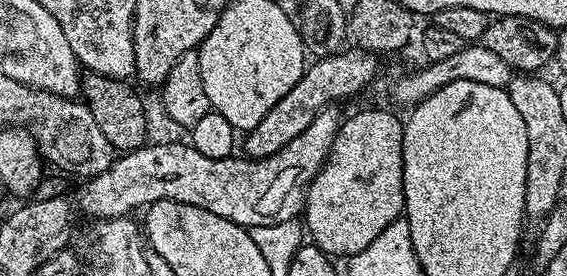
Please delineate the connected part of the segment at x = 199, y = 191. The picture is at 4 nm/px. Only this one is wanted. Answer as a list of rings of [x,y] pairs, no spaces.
[[[331,106],[316,114],[312,126],[308,126],[304,134],[292,138],[288,146],[263,160],[243,158],[238,154],[208,158],[189,142],[147,142],[141,148],[119,155],[106,172],[89,177],[78,196],[78,208],[87,218],[97,221],[129,217],[133,208],[142,210],[161,200],[171,200],[200,206],[200,210],[228,218],[228,222],[236,222],[247,230],[298,220],[306,207],[310,183],[326,164],[338,129],[342,127],[344,116],[336,109]]]

